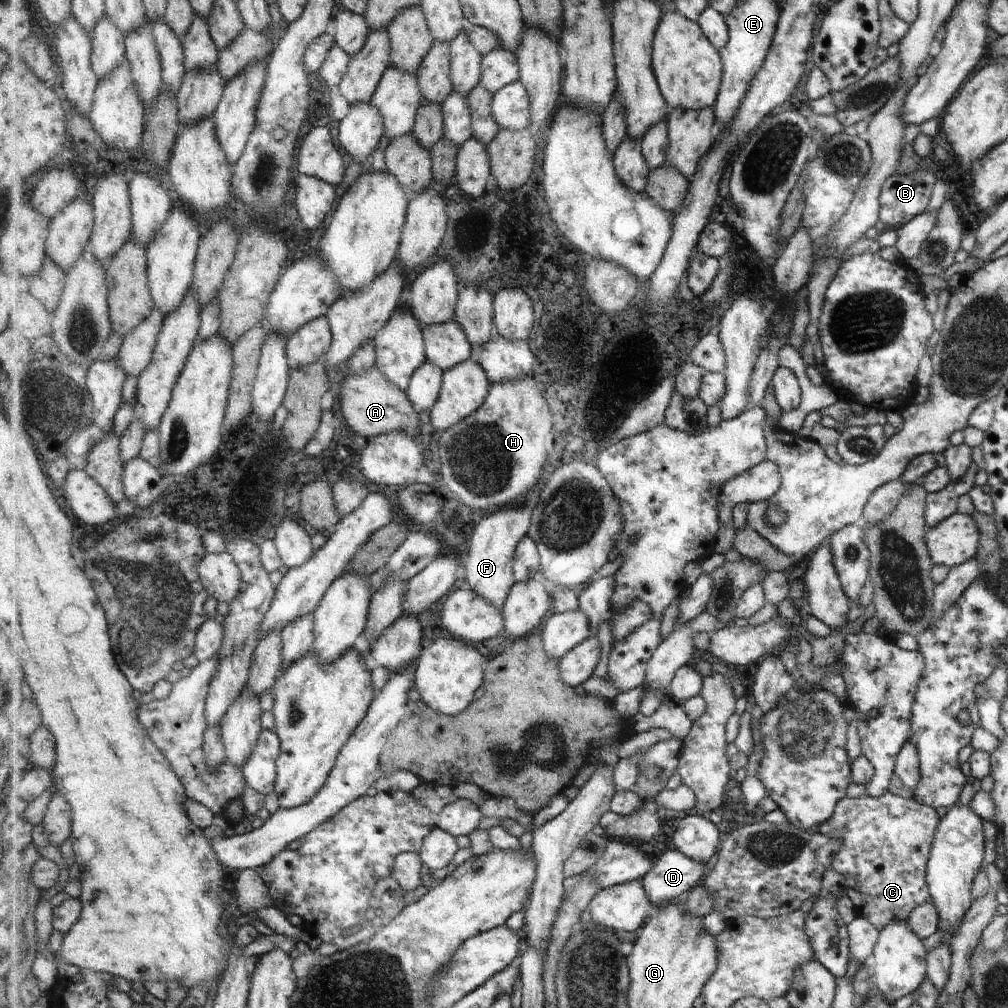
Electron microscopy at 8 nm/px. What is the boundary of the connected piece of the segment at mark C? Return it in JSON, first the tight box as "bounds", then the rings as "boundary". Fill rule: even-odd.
{"bounds":[819,792,938,931],"boundary":[[[887,792],[875,798],[841,799],[832,816],[819,826],[822,835],[830,831],[840,834],[840,848],[832,854],[830,868],[845,877],[845,896],[853,903],[856,916],[864,918],[875,930],[880,931],[891,921],[904,921],[910,910],[928,900],[926,862],[938,821],[934,808]]]}

